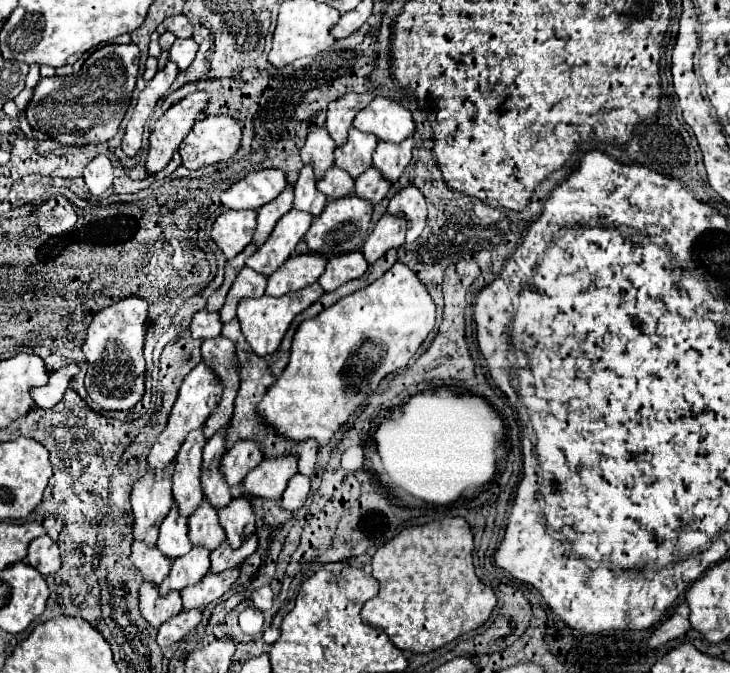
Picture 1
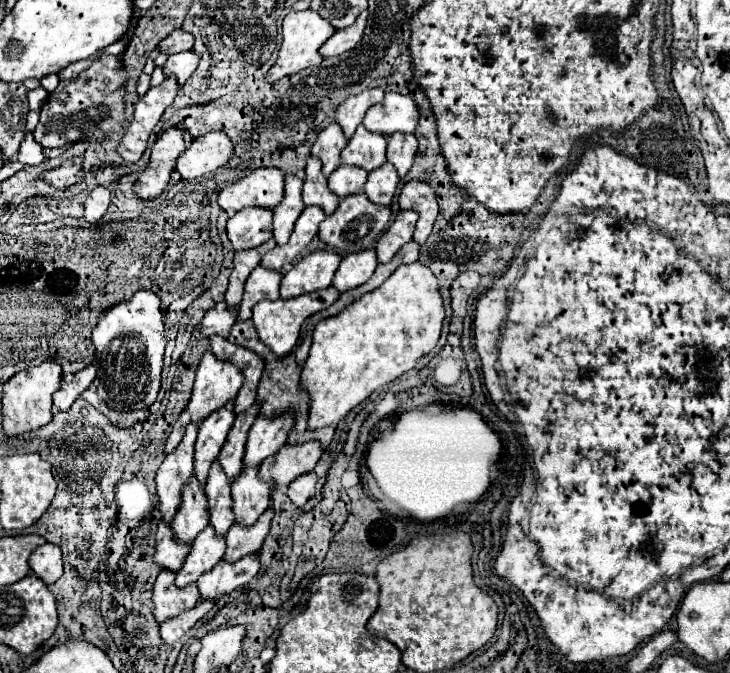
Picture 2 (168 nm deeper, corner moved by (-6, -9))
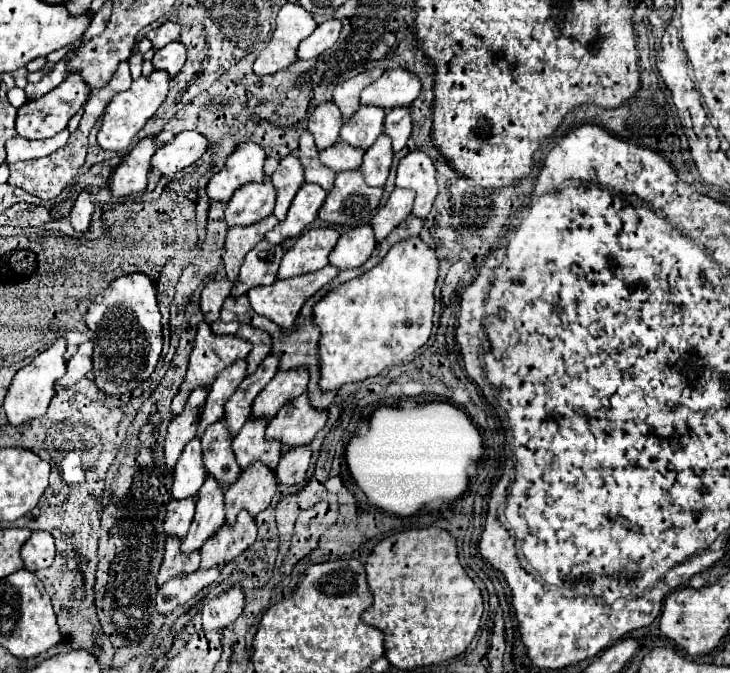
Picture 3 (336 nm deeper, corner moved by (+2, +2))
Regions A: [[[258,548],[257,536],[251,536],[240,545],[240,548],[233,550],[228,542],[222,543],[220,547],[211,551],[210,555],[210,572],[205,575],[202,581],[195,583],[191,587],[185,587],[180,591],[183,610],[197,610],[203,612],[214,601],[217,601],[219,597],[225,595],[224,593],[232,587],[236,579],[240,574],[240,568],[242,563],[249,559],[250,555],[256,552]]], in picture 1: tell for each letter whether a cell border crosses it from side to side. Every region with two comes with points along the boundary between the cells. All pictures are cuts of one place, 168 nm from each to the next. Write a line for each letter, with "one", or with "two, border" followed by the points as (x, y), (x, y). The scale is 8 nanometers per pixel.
A: two, border (239, 569), (237, 567), (230, 567), (221, 572), (210, 572)

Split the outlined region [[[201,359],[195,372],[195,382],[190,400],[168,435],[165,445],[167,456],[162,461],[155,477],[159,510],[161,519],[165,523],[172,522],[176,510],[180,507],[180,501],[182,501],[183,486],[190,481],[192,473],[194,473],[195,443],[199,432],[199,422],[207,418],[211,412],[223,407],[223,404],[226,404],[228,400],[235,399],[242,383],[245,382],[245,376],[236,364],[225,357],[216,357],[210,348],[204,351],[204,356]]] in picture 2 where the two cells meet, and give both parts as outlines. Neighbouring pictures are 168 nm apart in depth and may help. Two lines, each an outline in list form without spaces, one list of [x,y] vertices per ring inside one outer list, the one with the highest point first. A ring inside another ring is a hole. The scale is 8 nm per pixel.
[[[210,348],[204,351],[204,356],[201,359],[195,372],[195,382],[188,405],[182,410],[180,417],[172,427],[170,435],[168,435],[165,445],[165,452],[167,453],[173,452],[180,444],[188,424],[199,423],[204,418],[207,418],[211,412],[223,407],[223,404],[226,404],[228,400],[235,399],[242,383],[245,382],[245,376],[243,376],[243,372],[236,364],[233,364],[230,359],[225,357],[216,357]]]
[[[191,423],[185,429],[180,444],[167,453],[158,468],[155,483],[161,519],[171,523],[176,510],[180,507],[184,484],[190,481],[194,473],[195,443],[199,432],[199,423]]]

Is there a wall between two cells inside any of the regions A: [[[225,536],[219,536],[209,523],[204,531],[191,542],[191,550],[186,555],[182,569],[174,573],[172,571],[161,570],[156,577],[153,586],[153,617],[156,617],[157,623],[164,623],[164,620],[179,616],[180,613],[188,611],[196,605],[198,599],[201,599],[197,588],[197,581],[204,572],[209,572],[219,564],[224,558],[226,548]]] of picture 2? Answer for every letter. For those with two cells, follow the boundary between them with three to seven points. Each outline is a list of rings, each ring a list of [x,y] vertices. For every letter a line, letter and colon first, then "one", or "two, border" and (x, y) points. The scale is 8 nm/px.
A: two, border (176, 573), (174, 582), (178, 587), (185, 586), (191, 582), (196, 583)

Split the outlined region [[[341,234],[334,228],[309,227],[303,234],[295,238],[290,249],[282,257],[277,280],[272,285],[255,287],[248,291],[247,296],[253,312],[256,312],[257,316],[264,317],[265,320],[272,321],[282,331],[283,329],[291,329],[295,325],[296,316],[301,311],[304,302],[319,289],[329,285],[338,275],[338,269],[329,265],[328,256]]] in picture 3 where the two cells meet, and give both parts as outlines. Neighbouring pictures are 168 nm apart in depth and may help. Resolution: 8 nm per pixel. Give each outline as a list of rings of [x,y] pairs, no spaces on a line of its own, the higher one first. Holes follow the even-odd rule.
[[[309,227],[295,238],[285,252],[278,268],[277,280],[315,273],[329,265],[328,256],[341,234],[334,228]]]
[[[326,265],[326,267],[315,273],[299,275],[290,279],[276,280],[272,285],[252,288],[247,293],[249,304],[252,306],[253,312],[257,313],[257,316],[272,321],[282,331],[283,329],[291,329],[295,325],[296,316],[301,311],[300,309],[305,304],[304,302],[318,292],[319,289],[322,289],[325,285],[329,285],[338,273],[336,267]]]

